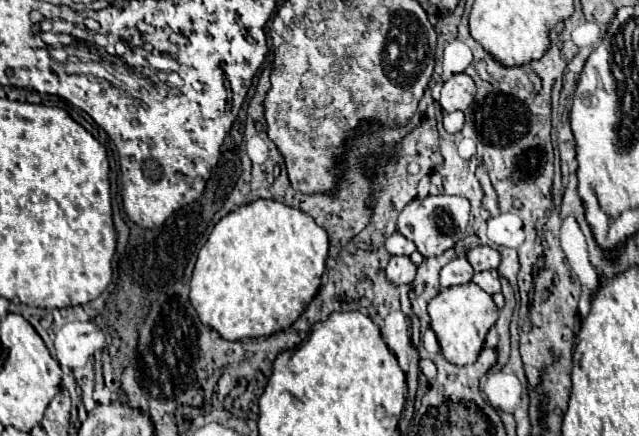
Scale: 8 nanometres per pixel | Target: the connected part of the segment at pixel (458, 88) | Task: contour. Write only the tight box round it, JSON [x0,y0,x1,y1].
[439,74,475,112]

